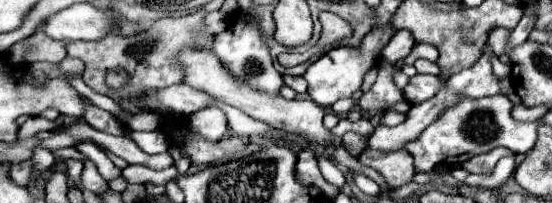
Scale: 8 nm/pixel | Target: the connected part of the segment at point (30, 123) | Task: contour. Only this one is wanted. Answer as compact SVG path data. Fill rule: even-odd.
M29 117L29 119L19 128L18 138L28 139L37 135L39 131L50 131L58 129L59 126L57 121L48 121L43 119L43 117Z

